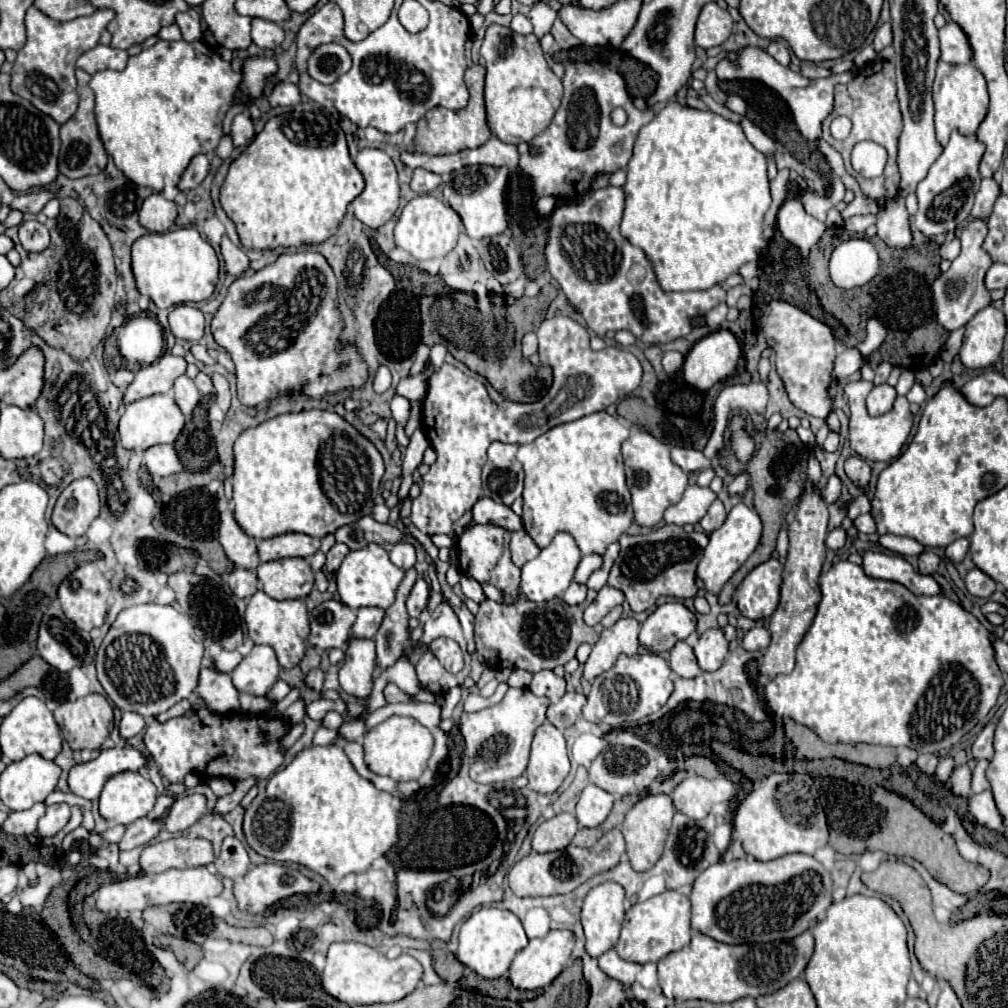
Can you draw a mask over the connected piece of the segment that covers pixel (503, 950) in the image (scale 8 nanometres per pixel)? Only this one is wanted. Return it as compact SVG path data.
M484 906L476 910L460 928L460 946L456 950L456 958L472 968L482 978L500 978L508 972L514 956L526 948L528 938L522 928L522 922L510 910L500 910L496 906Z

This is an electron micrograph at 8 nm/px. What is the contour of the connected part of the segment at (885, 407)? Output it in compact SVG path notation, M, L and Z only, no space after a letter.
M880 384L876 386L868 398L866 398L866 406L868 406L868 412L870 416L880 416L880 414L886 414L892 406L894 406L894 400L896 400L896 388L890 386L890 384Z

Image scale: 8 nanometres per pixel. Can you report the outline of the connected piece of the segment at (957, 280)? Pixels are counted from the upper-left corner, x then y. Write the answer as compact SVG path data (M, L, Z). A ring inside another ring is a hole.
M972 220L964 228L964 232L960 234L960 242L962 242L960 256L952 262L952 266L950 266L950 270L946 274L938 276L938 280L932 286L938 322L950 332L964 326L980 308L984 308L984 306L988 306L992 302L992 298L990 298L990 294L988 294L988 290L984 286L984 274L992 264L988 252L982 248L984 238L986 238L986 222Z

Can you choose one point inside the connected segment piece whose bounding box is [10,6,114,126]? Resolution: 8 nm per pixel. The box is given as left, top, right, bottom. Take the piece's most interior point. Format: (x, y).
(43, 73)

